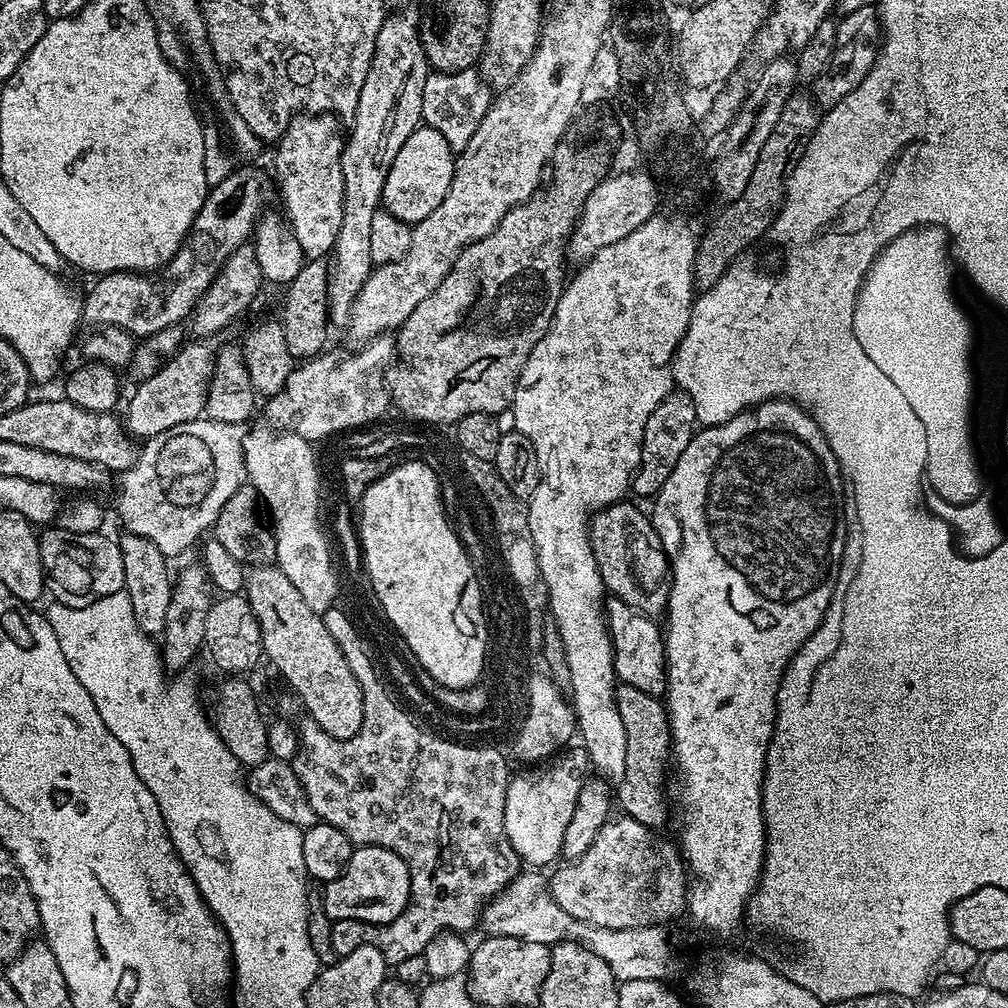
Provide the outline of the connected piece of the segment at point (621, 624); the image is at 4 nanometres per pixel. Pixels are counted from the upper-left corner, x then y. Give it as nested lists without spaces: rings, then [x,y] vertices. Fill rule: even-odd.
[[[615,598],[606,604],[608,636],[612,640],[612,661],[619,683],[646,690],[646,694],[660,698],[668,687],[668,673],[664,659],[664,637],[662,628],[653,617],[646,616],[626,602]]]

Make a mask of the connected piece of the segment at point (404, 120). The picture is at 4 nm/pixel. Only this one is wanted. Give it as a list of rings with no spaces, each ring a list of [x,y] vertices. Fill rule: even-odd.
[[[404,6],[395,14],[385,15],[382,30],[378,30],[370,74],[362,82],[358,110],[350,120],[352,133],[347,133],[341,154],[345,182],[342,224],[330,253],[328,274],[328,318],[333,325],[347,325],[354,298],[358,298],[358,290],[372,272],[370,232],[374,214],[382,208],[387,174],[399,150],[422,124],[422,92],[430,65],[420,41],[421,13]]]

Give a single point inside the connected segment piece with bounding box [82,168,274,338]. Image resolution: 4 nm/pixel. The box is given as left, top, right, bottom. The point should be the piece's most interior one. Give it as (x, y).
(132, 301)

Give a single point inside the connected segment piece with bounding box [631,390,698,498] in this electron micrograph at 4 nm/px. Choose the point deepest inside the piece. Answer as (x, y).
(671, 428)

